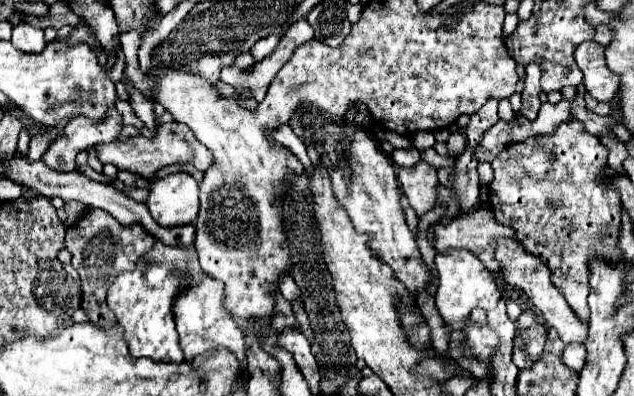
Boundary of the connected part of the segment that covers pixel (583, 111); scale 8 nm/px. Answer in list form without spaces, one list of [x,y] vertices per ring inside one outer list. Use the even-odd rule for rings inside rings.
[[[581,83],[576,87],[575,99],[571,103],[571,109],[575,111],[575,119],[583,123],[583,129],[587,129],[587,133],[593,133],[593,135],[605,135],[605,133],[611,133],[611,125],[613,121],[611,119],[603,119],[595,113],[591,113],[587,107],[585,107],[584,101],[585,87]]]

